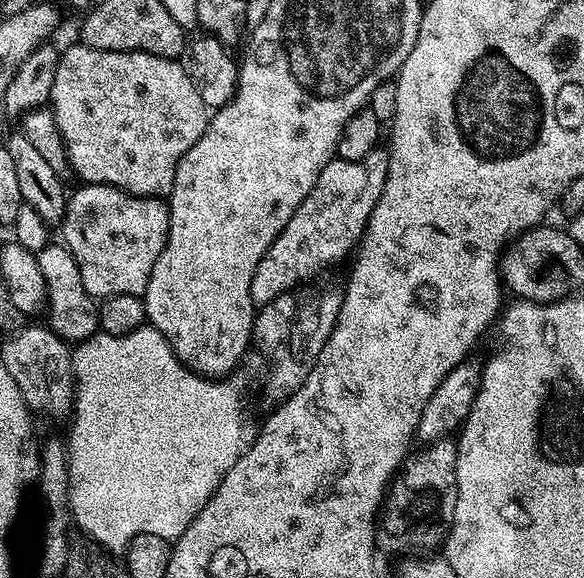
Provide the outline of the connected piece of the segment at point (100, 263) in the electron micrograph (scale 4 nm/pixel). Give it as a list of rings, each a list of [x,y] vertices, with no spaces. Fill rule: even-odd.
[[[84,183],[64,204],[62,242],[78,261],[86,293],[99,301],[111,295],[143,296],[154,261],[168,244],[168,205],[163,198],[131,195],[104,183]]]

